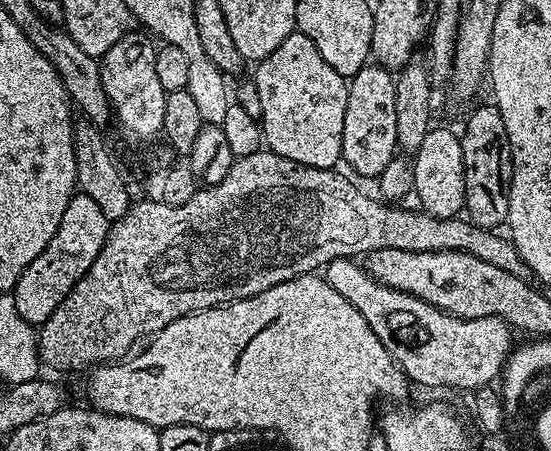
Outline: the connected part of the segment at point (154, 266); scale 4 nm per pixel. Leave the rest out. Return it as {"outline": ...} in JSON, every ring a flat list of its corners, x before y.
{"outline":[[261,149,248,156,235,158,232,169,228,169,228,177,224,177,224,181,220,181,211,187,202,187,191,199,184,201,184,205,173,207,154,197,144,200,143,203,131,202,128,213,124,213,122,219,115,219,111,222,108,237,96,257,96,261,92,261,92,269,88,269,88,273,84,273,84,277,80,277,80,281,76,281,76,285,68,293,68,297,64,297,64,301,60,301,60,305,56,305,56,313,52,313,52,317,48,317,48,321,41,324,38,331,39,360,45,366,47,363,48,366,55,367,58,371,83,370,82,372,104,363,113,363,129,356,135,350,136,345,157,335,160,329,172,325,172,321,176,321,180,317,191,315,197,311,207,311,213,307,225,307,241,299,252,297,256,293,264,293,264,289,272,289,272,285,280,285,289,279,317,272,319,269,325,268,327,263,337,259,365,257,370,252,379,251,380,249,467,251,469,255,480,257,480,261,488,261,488,265,496,265,496,269,504,269,504,273,512,273,512,277,520,277,524,280,531,278,530,267,520,257,514,240,505,234,489,227,478,227,466,217,437,219,418,209,415,209,415,211,401,211,398,208,401,206,383,205,373,194,371,194,372,196,365,195,353,183,355,180,349,174,346,174,347,176,341,175,340,172,341,170,338,169,312,169,312,165,300,165,300,161,288,161,288,157,280,157,275,151]]}

